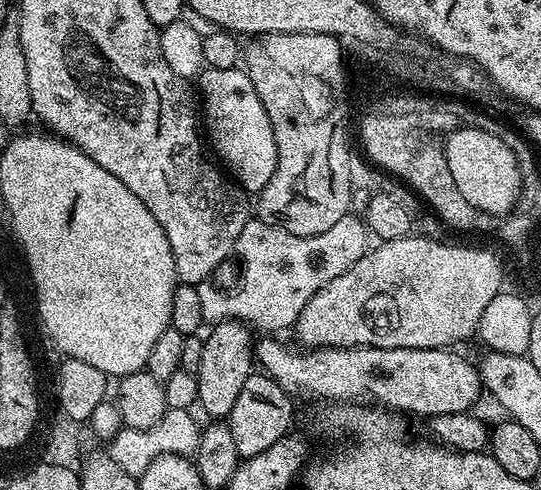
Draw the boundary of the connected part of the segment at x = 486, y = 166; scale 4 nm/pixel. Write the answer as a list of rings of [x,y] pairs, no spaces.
[[[456,129],[445,138],[447,167],[455,178],[463,199],[471,207],[479,207],[485,213],[505,215],[516,206],[521,195],[521,172],[517,166],[516,152],[504,136],[489,133],[486,129]]]

